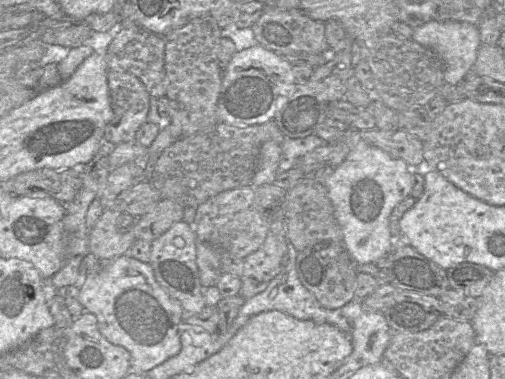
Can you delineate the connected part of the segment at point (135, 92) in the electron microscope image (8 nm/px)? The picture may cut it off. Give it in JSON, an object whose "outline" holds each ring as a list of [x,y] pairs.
{"outline":[[[108,72],[112,120],[105,128],[104,143],[135,142],[136,132],[147,122],[151,96],[142,82],[127,72]]]}

